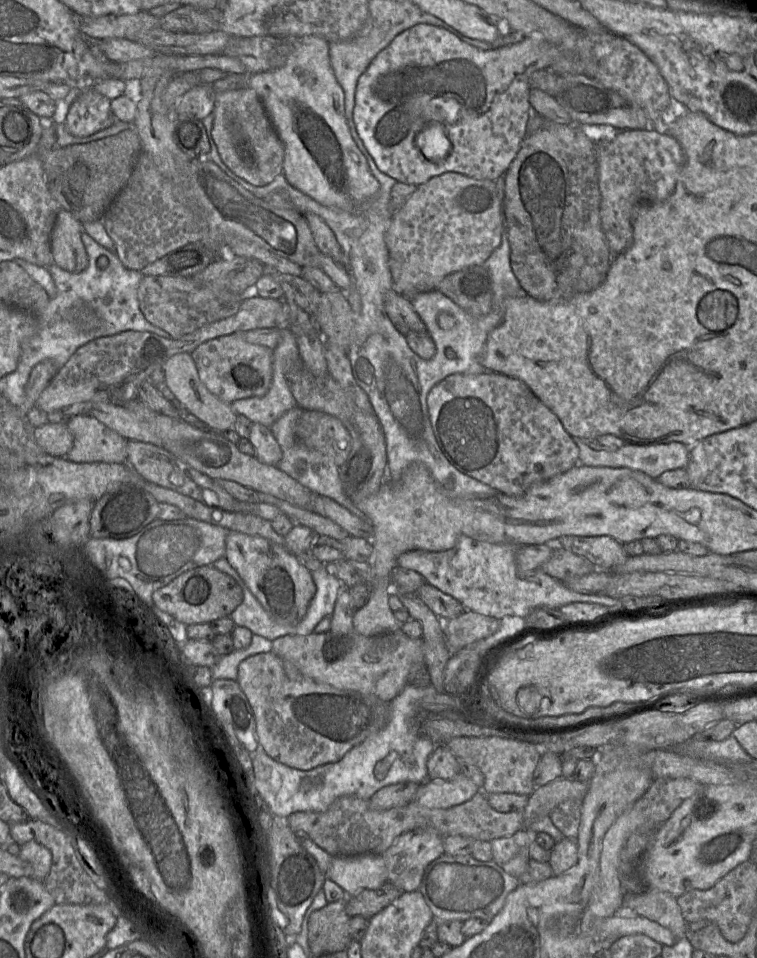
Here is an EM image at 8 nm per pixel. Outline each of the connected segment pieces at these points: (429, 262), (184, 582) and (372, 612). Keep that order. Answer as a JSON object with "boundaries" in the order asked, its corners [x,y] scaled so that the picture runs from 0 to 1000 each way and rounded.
{"boundaries":[[[[589,180],[571,185],[564,190],[552,194],[551,197],[538,207],[534,214],[518,224],[515,234],[509,243],[509,254],[513,261],[513,277],[518,286],[519,303],[542,311],[543,313],[550,307],[575,303],[585,290],[593,286],[617,279],[637,277],[649,264],[659,257],[663,240],[662,213],[654,188],[627,187],[602,180]]],[[[269,590],[244,596],[221,611],[201,619],[203,630],[246,652],[277,650],[288,645],[303,643],[321,626],[316,610],[301,599],[281,590]]],[[[495,603],[489,609],[489,621],[482,632],[469,638],[468,658],[482,664],[494,664],[531,657],[513,630],[517,619],[514,606]]]]}

